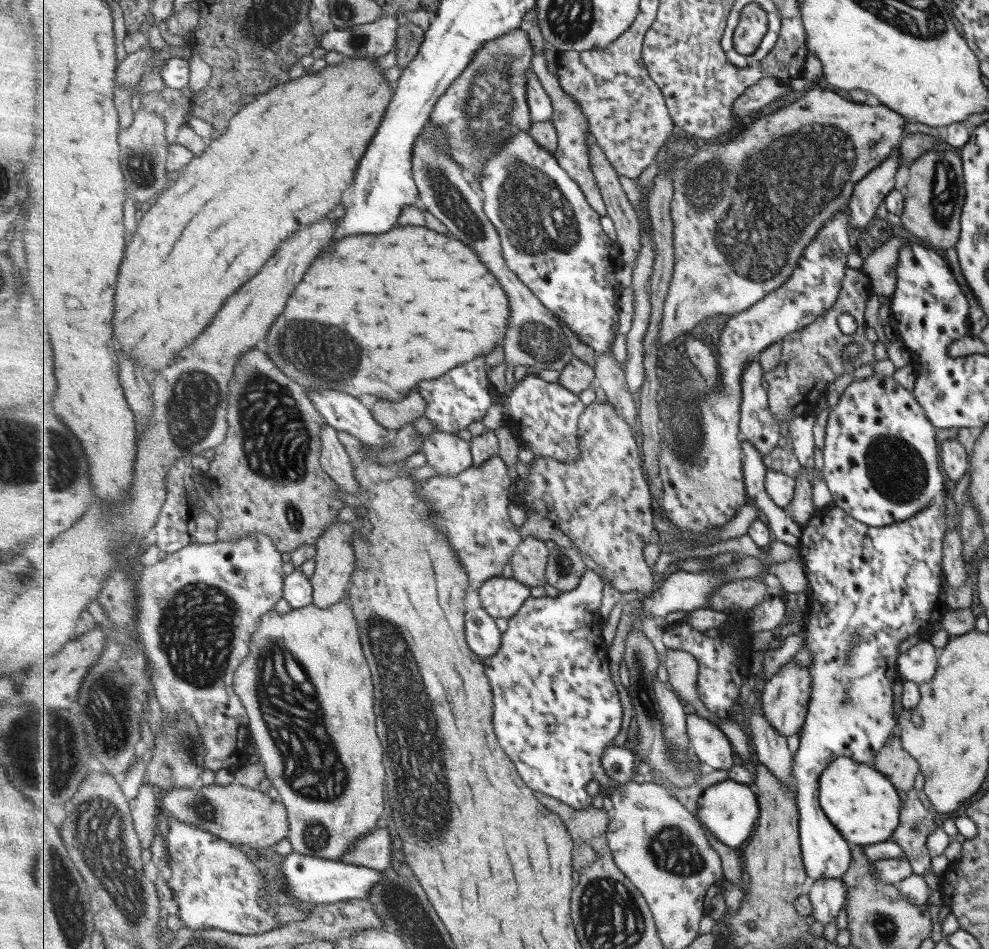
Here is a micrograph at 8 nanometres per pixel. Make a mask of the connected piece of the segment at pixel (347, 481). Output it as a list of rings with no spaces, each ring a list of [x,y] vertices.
[[[326,423],[321,428],[322,457],[321,464],[325,472],[333,478],[345,492],[357,494],[359,481],[355,477],[355,467],[351,462],[351,455],[347,452],[339,438],[339,431]]]

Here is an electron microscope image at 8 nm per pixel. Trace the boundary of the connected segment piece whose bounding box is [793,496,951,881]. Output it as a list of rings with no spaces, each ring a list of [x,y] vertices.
[[[943,496],[934,500],[927,506],[921,508],[917,514],[909,519],[900,521],[899,523],[885,525],[883,527],[867,526],[860,524],[855,518],[848,516],[844,509],[835,506],[827,506],[812,516],[812,519],[801,529],[801,542],[799,544],[799,558],[802,562],[802,568],[807,578],[807,588],[805,594],[807,595],[807,611],[802,614],[803,628],[800,630],[801,636],[805,643],[803,650],[809,652],[811,660],[807,664],[809,672],[812,673],[812,698],[808,703],[808,712],[804,717],[804,725],[800,729],[799,748],[794,755],[795,766],[793,766],[793,774],[796,779],[797,791],[797,805],[800,809],[800,837],[801,837],[801,857],[803,858],[804,868],[809,878],[813,881],[825,877],[841,878],[841,875],[847,871],[850,862],[850,844],[840,835],[840,831],[835,825],[825,816],[823,809],[819,803],[819,779],[824,772],[824,768],[833,759],[837,757],[847,757],[857,763],[867,764],[872,762],[873,758],[882,750],[883,744],[890,738],[897,734],[897,727],[895,726],[895,718],[893,718],[893,694],[892,684],[898,676],[896,670],[896,656],[898,655],[898,644],[906,638],[918,634],[924,629],[930,629],[932,625],[940,621],[942,613],[947,610],[945,604],[944,587],[946,586],[941,570],[942,562],[942,546],[945,538],[945,529],[949,523],[946,512],[946,505],[948,502]]]

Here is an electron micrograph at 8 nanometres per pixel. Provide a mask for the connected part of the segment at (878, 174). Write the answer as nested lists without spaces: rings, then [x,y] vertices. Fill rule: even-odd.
[[[893,149],[873,171],[857,182],[851,198],[848,200],[848,213],[851,228],[876,223],[875,210],[885,195],[893,189],[895,172],[899,168],[899,150]]]

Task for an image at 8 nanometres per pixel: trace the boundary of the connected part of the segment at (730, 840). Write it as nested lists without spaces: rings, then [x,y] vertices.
[[[727,779],[706,788],[698,798],[697,804],[699,810],[696,816],[703,826],[734,849],[739,848],[745,840],[751,838],[755,824],[758,824],[761,816],[760,797],[756,794],[754,787],[739,784],[735,780]]]

